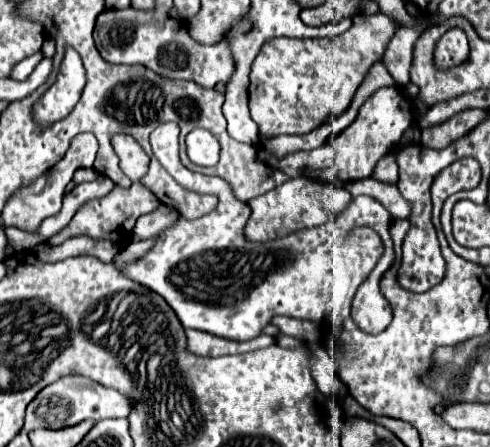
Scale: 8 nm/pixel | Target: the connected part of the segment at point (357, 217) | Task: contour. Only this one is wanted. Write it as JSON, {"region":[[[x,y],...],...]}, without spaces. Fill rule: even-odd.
{"region":[[[174,122],[158,126],[150,134],[154,156],[182,188],[200,194],[214,194],[218,198],[218,206],[210,214],[196,220],[180,218],[172,228],[160,234],[160,242],[144,258],[122,270],[124,276],[160,294],[176,312],[184,328],[204,330],[214,336],[244,342],[260,336],[262,328],[268,326],[274,316],[328,322],[328,294],[334,296],[336,286],[342,284],[342,275],[346,275],[346,271],[347,275],[351,275],[347,276],[350,278],[356,270],[356,266],[348,266],[346,256],[342,254],[342,240],[354,226],[370,226],[382,238],[384,254],[360,286],[360,292],[355,292],[354,300],[350,300],[352,320],[368,334],[380,334],[390,324],[392,308],[380,292],[380,278],[394,262],[394,248],[390,240],[392,218],[382,204],[368,196],[356,196],[334,222],[326,222],[316,228],[304,228],[268,244],[248,242],[244,238],[244,226],[250,216],[250,208],[234,198],[230,186],[224,180],[216,176],[194,174],[180,162],[178,134],[180,128]],[[330,248],[340,248],[340,254],[330,254]]]}

